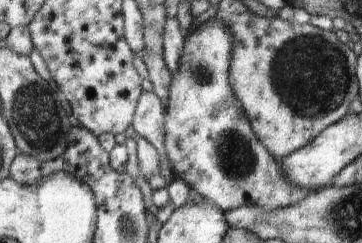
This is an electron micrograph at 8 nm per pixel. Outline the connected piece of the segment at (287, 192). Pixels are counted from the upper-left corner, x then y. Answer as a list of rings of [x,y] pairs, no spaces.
[[[210,17],[186,36],[184,56],[180,69],[171,73],[164,111],[164,148],[167,163],[174,178],[182,179],[193,192],[213,203],[221,211],[237,209],[242,205],[254,205],[273,211],[296,206],[308,195],[316,192],[296,186],[287,177],[280,160],[266,150],[253,130],[248,115],[230,87],[228,69],[233,50],[233,35],[220,19]]]

